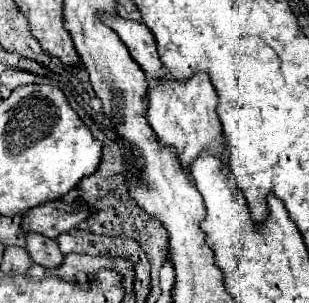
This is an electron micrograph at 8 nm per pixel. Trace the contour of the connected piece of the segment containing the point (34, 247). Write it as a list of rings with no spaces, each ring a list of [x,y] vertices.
[[[26,232],[26,250],[36,264],[42,264],[46,268],[60,266],[60,262],[64,260],[58,242],[38,232]]]

